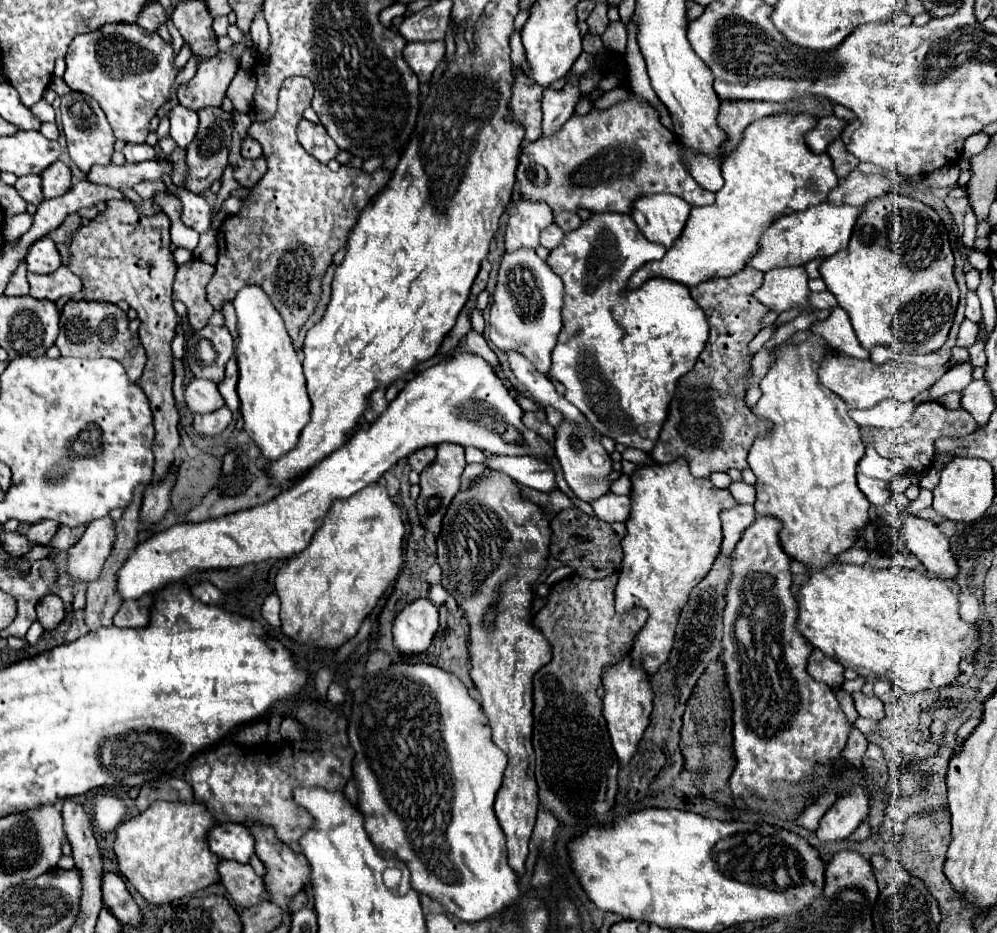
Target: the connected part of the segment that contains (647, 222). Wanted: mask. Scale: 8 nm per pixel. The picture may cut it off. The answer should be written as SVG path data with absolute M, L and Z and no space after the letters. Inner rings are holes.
M672 194L640 196L632 204L630 216L650 242L672 248L690 216L690 204Z

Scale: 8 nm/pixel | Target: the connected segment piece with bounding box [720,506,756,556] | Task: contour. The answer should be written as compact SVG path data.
M736 506L736 508L720 512L720 520L724 528L724 542L720 548L722 556L732 554L736 542L740 540L740 534L748 528L748 524L754 522L754 518L756 518L754 506Z

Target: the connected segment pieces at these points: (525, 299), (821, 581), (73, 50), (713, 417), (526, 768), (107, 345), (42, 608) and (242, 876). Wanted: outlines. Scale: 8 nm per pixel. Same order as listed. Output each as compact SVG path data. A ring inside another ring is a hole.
M522 248L514 254L504 254L498 284L492 294L494 304L490 308L490 342L502 352L524 354L542 374L548 374L552 364L552 348L562 328L562 280L548 268L548 264L536 256L534 250Z
M834 562L822 570L814 570L810 572L808 580L804 584L798 586L796 592L796 602L798 602L798 620L796 620L796 628L798 632L818 650L822 650L828 658L836 658L844 668L855 670L859 676L871 678L872 680L886 680L896 688L902 688L904 692L920 692L926 688L944 688L948 684L952 684L956 680L956 676L960 674L960 658L968 656L974 658L974 652L978 648L976 642L976 628L974 624L966 624L960 620L958 614L958 596L942 582L942 580L934 580L928 578L924 574L918 574L916 570L906 570L906 568L884 568L884 570L876 570L876 568L866 568L866 566L858 566L858 564L842 564L842 562Z
M104 24L72 40L66 54L64 82L72 90L98 100L116 138L142 144L150 132L150 120L156 116L158 108L168 102L170 90L178 78L174 60L172 44L162 40L156 32L146 32L138 24Z
M746 266L730 278L716 278L690 288L692 298L708 318L710 338L698 356L694 370L678 382L678 390L668 408L668 418L652 450L656 462L670 464L672 456L680 456L690 464L692 476L696 478L708 478L712 472L726 472L730 468L748 468L748 448L768 430L768 424L756 420L744 402L750 374L748 342L758 334L760 318L768 312L768 308L752 296L762 280L764 272Z
M486 472L472 488L460 490L448 512L444 516L444 524L438 536L438 564L442 568L442 586L462 604L462 610L470 622L470 678L476 684L482 696L482 710L488 716L492 728L492 742L500 746L500 750L508 758L508 766L504 770L504 782L498 790L494 812L506 836L508 848L508 864L518 878L526 872L526 858L530 854L528 844L532 836L532 828L538 812L538 786L532 776L532 676L548 664L552 658L548 640L536 630L530 622L530 606L532 606L532 582L540 576L546 566L550 544L550 524L542 518L542 510L520 498L520 488L506 474ZM498 598L498 618L494 628L486 628L482 624L482 616L490 608L490 604Z
M68 300L60 314L60 334L56 338L56 346L62 352L62 356L114 358L120 364L124 364L128 378L132 382L138 382L138 378L142 376L142 370L144 370L144 348L142 348L138 336L128 330L128 318L116 304ZM102 326L106 326L104 334L102 334Z
M46 594L38 604L36 604L36 612L38 612L38 620L42 622L42 626L46 630L54 628L58 622L64 620L64 606L62 606L62 598L56 594Z
M222 860L218 864L220 880L230 892L232 900L242 908L252 908L262 902L264 882L254 872L250 864L240 864L236 860Z

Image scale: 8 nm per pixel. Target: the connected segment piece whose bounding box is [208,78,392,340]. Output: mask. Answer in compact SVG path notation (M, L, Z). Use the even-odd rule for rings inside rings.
M286 78L278 94L276 116L250 126L248 134L262 144L268 170L244 200L244 208L228 216L220 226L216 274L208 284L208 302L216 310L220 310L222 302L232 300L242 286L262 286L282 314L292 340L298 338L302 324L314 312L320 298L320 280L332 256L344 246L348 230L362 208L392 178L392 172L386 168L366 172L340 166L340 172L332 172L300 148L296 126L302 112L310 106L312 94L314 86L308 78Z

